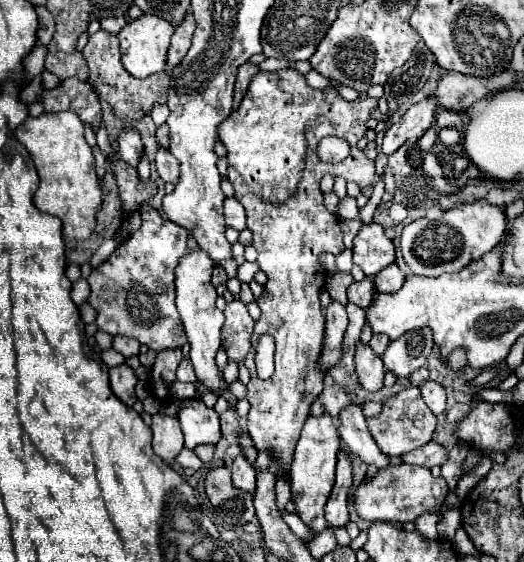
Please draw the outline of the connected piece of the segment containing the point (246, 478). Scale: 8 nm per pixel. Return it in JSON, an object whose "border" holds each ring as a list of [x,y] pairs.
{"border":[[[238,455],[232,463],[232,483],[234,483],[234,487],[238,487],[246,493],[254,493],[254,489],[256,489],[254,469],[252,469],[252,465],[248,465],[244,455]]]}

